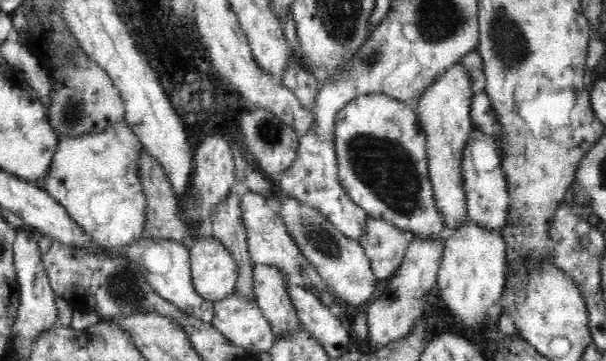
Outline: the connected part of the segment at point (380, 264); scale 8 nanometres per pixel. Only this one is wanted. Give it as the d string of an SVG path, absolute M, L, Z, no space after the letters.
M367 217L359 242L378 280L391 278L400 267L409 246L410 236L385 219Z

